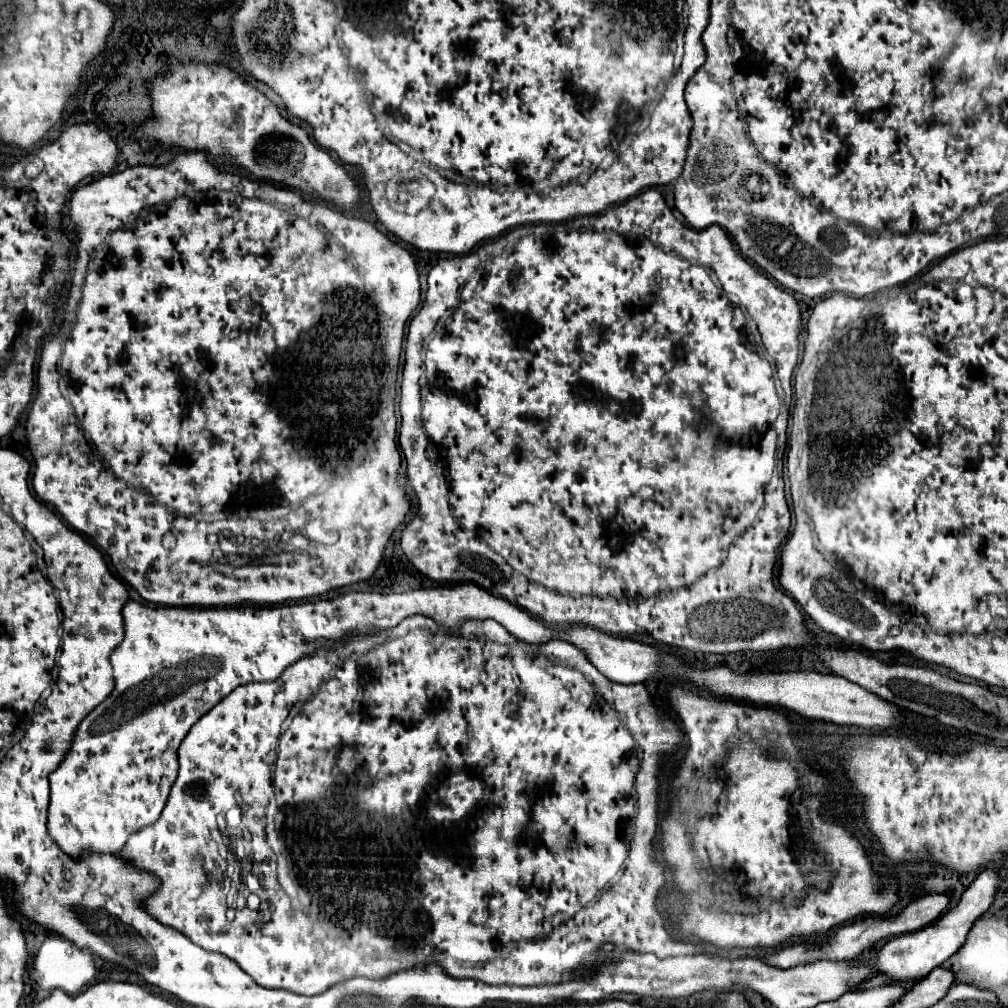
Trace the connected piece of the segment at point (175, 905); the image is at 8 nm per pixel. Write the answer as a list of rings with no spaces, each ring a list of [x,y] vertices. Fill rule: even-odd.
[[[415,616],[415,618],[409,618],[405,622],[401,622],[397,628],[393,630],[385,630],[385,632],[377,632],[375,636],[367,636],[365,644],[357,644],[357,652],[353,652],[353,656],[349,656],[349,660],[341,660],[341,664],[337,664],[337,652],[317,652],[315,656],[311,658],[305,658],[305,660],[299,660],[299,664],[293,664],[289,666],[275,682],[261,682],[261,684],[245,684],[241,688],[235,688],[229,696],[225,696],[215,708],[211,708],[193,728],[191,732],[185,736],[185,740],[181,742],[181,748],[179,748],[179,774],[177,774],[177,780],[171,788],[171,794],[169,794],[169,800],[167,800],[167,806],[163,808],[163,814],[161,818],[151,824],[151,826],[145,826],[141,832],[135,832],[125,848],[119,852],[125,860],[133,862],[133,866],[137,868],[143,868],[143,870],[149,870],[153,872],[159,880],[161,880],[161,886],[159,890],[147,900],[147,910],[157,918],[161,920],[161,924],[167,924],[175,930],[179,930],[181,934],[185,934],[193,944],[209,950],[209,952],[219,952],[231,960],[235,960],[239,964],[239,968],[243,968],[259,986],[265,986],[265,988],[283,988],[283,990],[289,990],[289,992],[295,992],[295,994],[305,994],[305,996],[313,996],[313,994],[321,994],[325,992],[329,986],[341,982],[341,980],[347,980],[347,978],[353,978],[353,976],[367,976],[367,978],[381,978],[381,976],[387,976],[389,972],[395,972],[395,970],[403,970],[403,968],[411,968],[419,962],[427,962],[427,956],[433,956],[433,954],[441,954],[441,956],[449,956],[449,958],[455,958],[453,960],[447,960],[445,962],[445,968],[451,976],[455,978],[475,978],[475,980],[481,980],[485,984],[517,984],[517,986],[533,986],[533,984],[551,984],[551,982],[559,982],[559,980],[567,980],[571,976],[581,976],[585,974],[585,966],[591,964],[595,960],[595,950],[605,944],[605,942],[611,942],[617,946],[617,950],[623,950],[623,948],[631,948],[631,950],[639,950],[639,952],[653,952],[661,958],[665,956],[679,956],[679,954],[697,954],[697,948],[693,944],[685,944],[685,942],[675,942],[669,938],[665,926],[663,926],[663,918],[657,910],[657,896],[659,896],[659,890],[663,888],[665,884],[665,868],[663,864],[657,864],[653,860],[653,848],[651,848],[651,840],[655,836],[655,830],[659,826],[659,800],[662,793],[662,788],[659,785],[659,774],[661,769],[665,765],[666,761],[670,759],[677,749],[682,745],[683,734],[681,730],[677,728],[677,724],[673,720],[669,720],[667,716],[659,714],[659,710],[655,708],[655,704],[651,702],[651,696],[647,694],[645,686],[643,684],[619,684],[619,682],[611,682],[607,680],[605,676],[601,676],[597,672],[597,668],[593,664],[589,664],[589,660],[585,660],[583,652],[579,652],[577,648],[573,648],[571,644],[565,644],[561,640],[551,640],[543,646],[539,646],[537,650],[543,652],[535,652],[533,646],[503,646],[503,644],[495,644],[495,642],[479,642],[479,632],[481,632],[481,622],[471,622],[471,624],[465,624],[461,628],[461,636],[459,634],[433,634],[433,632],[439,632],[439,626],[433,622],[433,620],[427,620],[427,618],[421,618],[421,616]],[[289,702],[291,702],[291,708],[293,704],[297,704],[297,708],[293,708],[293,712],[289,710]],[[276,802],[281,804],[281,810],[285,812],[285,828],[289,832],[289,852],[291,852],[291,860],[293,860],[293,870],[295,870],[295,876],[297,880],[294,882],[294,872],[291,868],[290,860],[288,858],[287,848],[280,832],[278,832],[273,816],[280,810],[280,807]],[[333,824],[339,824],[339,834],[333,834]],[[361,928],[369,928],[373,934],[381,936],[381,938],[387,938],[387,940],[393,940],[393,948],[397,948],[397,956],[369,956],[369,961],[365,961],[361,952],[349,948],[349,944],[344,942],[343,937],[348,937],[350,932],[353,930],[361,930]]]

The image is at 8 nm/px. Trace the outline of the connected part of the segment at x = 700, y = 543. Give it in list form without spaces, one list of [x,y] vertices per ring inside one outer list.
[[[651,188],[603,214],[577,216],[561,224],[515,228],[463,258],[441,260],[429,272],[427,282],[425,304],[409,324],[399,402],[403,420],[399,444],[407,460],[409,484],[419,500],[417,514],[403,526],[399,544],[421,574],[441,584],[473,582],[493,596],[507,598],[507,602],[517,608],[541,618],[547,626],[585,624],[613,636],[639,634],[645,630],[657,642],[715,654],[777,650],[811,642],[795,602],[773,580],[775,550],[781,546],[791,526],[781,468],[793,399],[791,374],[799,358],[797,336],[801,330],[801,312],[787,290],[775,286],[741,256],[721,226],[709,226],[705,230],[683,226],[673,216],[663,196]]]

